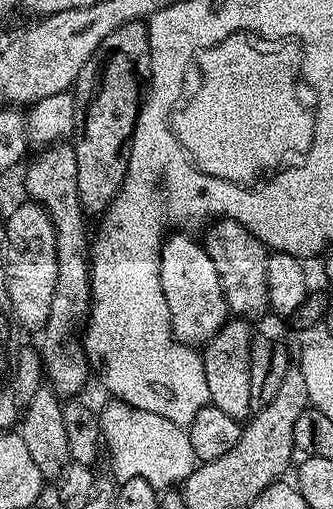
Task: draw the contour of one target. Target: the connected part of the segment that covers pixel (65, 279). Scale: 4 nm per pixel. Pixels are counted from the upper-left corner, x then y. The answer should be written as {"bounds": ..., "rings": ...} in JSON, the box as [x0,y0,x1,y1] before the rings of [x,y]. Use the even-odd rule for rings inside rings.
{"bounds":[24,140,92,399],"rings":[[[67,140],[43,146],[32,162],[27,162],[24,189],[29,198],[38,202],[50,215],[56,236],[58,255],[58,283],[54,287],[54,303],[50,303],[50,319],[42,331],[44,346],[38,352],[44,362],[51,388],[64,399],[72,399],[84,389],[88,381],[90,358],[84,352],[82,327],[92,303],[92,270],[90,268],[90,231],[84,223],[86,214],[78,195],[78,159],[75,144]]]}

